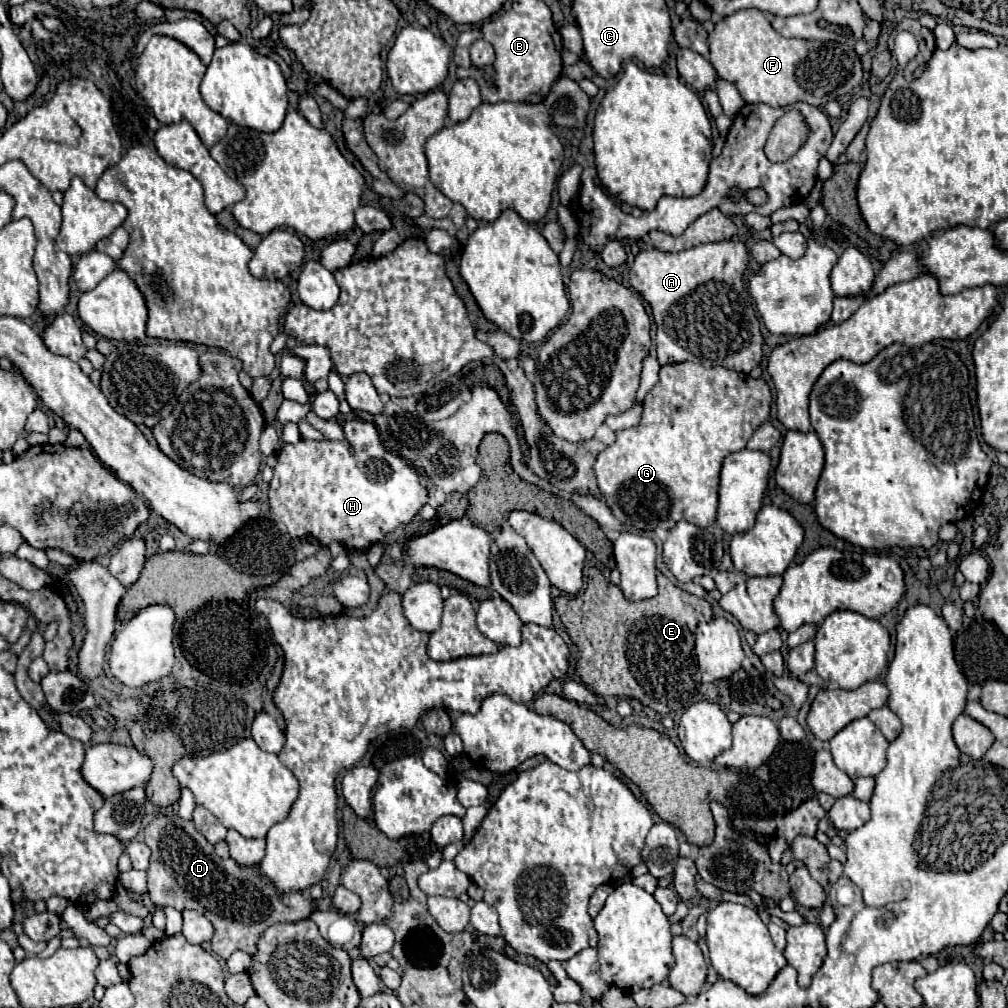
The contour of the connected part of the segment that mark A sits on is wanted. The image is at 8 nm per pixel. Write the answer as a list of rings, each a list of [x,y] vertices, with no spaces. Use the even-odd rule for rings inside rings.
[[[737,240],[701,244],[675,254],[655,248],[637,254],[629,282],[653,310],[659,364],[689,360],[703,366],[725,366],[743,374],[759,366],[763,358],[761,324],[743,282],[749,260],[745,244]]]

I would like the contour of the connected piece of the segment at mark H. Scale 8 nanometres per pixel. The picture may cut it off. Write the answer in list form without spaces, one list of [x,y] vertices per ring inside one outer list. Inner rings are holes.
[[[347,420],[345,424],[343,424],[343,434],[345,434],[345,440],[299,440],[299,444],[283,444],[281,446],[281,450],[279,450],[279,454],[277,454],[277,464],[275,464],[275,468],[273,468],[273,472],[275,472],[275,476],[273,476],[273,480],[269,482],[269,508],[271,508],[271,512],[273,512],[273,520],[277,522],[277,524],[281,524],[287,532],[289,532],[289,536],[291,538],[317,538],[323,546],[327,546],[327,544],[331,544],[331,542],[341,542],[345,548],[349,548],[349,550],[367,550],[367,546],[371,546],[371,544],[375,544],[375,542],[381,542],[387,534],[391,534],[397,526],[401,526],[401,524],[409,524],[413,518],[415,518],[415,514],[427,504],[427,488],[421,484],[421,476],[419,476],[419,472],[413,468],[413,466],[409,466],[407,464],[407,460],[405,458],[401,458],[401,456],[397,456],[397,454],[393,454],[393,452],[389,452],[385,446],[383,446],[383,442],[381,442],[381,438],[379,438],[379,432],[377,432],[377,428],[375,428],[375,424],[371,424],[371,422],[363,422],[363,420]]]

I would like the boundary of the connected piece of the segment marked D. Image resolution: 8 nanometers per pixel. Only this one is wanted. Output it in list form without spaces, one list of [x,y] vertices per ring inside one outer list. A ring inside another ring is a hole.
[[[159,816],[147,824],[143,830],[145,844],[151,848],[151,864],[147,870],[147,888],[151,902],[155,906],[173,906],[177,910],[197,910],[203,916],[211,920],[215,926],[215,936],[211,940],[211,950],[223,960],[227,960],[235,950],[243,950],[247,954],[255,952],[255,940],[261,936],[261,932],[269,924],[277,922],[297,922],[303,918],[309,918],[317,908],[315,900],[305,892],[279,892],[273,882],[261,872],[261,868],[255,866],[241,866],[233,858],[219,858],[215,852],[215,846],[195,828],[195,824],[189,820],[181,820],[179,816]]]

